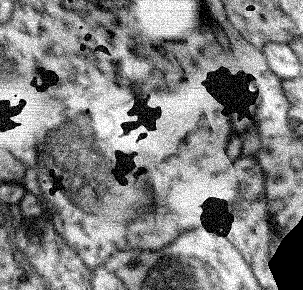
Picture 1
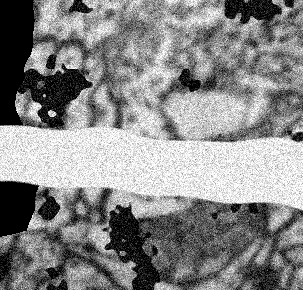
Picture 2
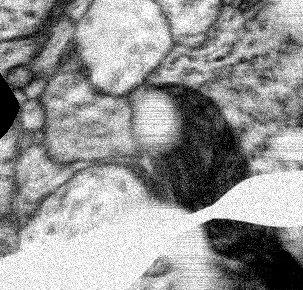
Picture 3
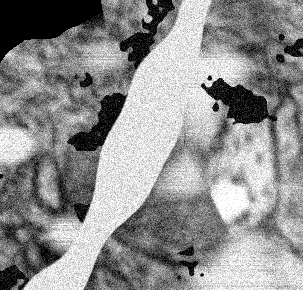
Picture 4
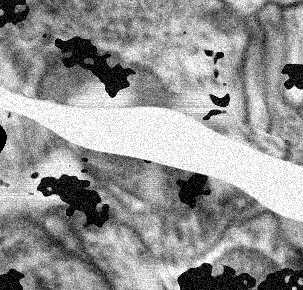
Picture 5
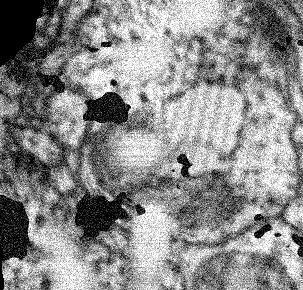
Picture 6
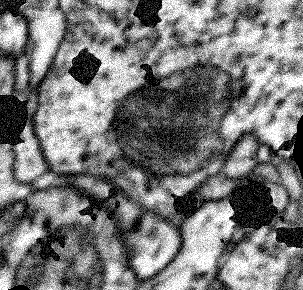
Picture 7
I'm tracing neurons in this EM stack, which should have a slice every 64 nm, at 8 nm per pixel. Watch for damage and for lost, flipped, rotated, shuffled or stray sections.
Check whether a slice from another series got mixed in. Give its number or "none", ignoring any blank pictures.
3

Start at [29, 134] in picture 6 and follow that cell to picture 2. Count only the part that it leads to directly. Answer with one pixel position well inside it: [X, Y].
[295, 235]

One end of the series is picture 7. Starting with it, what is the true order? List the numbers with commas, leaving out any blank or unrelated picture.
7, 5, 4, 2, 1, 6

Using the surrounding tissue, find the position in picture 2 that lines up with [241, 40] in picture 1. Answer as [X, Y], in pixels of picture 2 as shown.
[102, 41]

